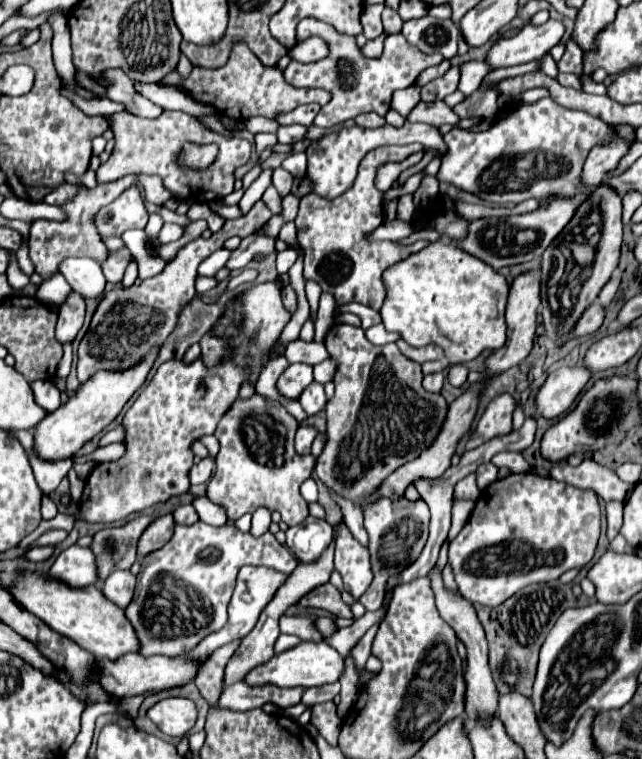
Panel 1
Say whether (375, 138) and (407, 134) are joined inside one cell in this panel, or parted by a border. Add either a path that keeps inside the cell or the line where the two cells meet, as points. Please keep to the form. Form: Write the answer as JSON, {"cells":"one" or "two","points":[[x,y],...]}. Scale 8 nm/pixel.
{"cells":"one","points":[[391,136]]}

